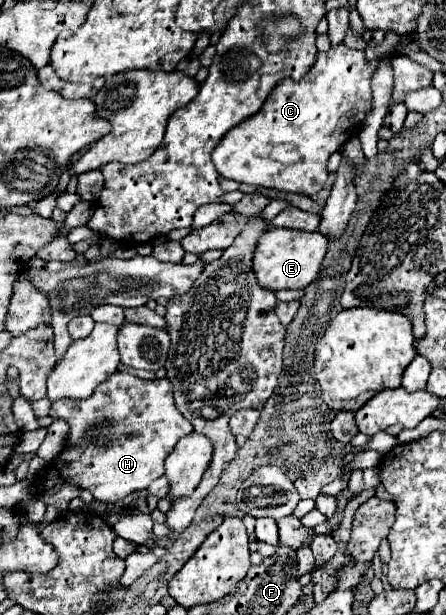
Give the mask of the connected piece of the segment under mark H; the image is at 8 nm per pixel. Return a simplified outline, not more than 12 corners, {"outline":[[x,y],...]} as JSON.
{"outline":[[169,379],[59,399],[59,479],[117,503],[193,431]]}

